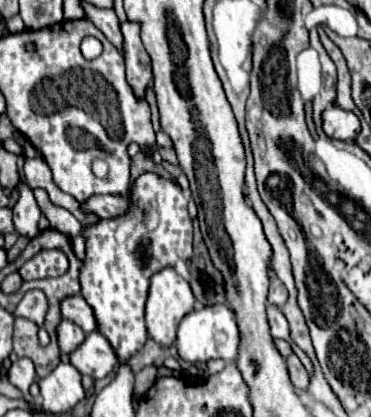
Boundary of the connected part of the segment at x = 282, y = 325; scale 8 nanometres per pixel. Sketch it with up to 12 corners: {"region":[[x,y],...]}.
{"region":[[267,305],[271,335],[289,341],[289,325],[279,307]]}

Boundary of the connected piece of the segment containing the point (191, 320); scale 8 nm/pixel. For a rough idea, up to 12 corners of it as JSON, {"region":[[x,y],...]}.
{"region":[[227,305],[179,323],[177,351],[197,365],[235,361],[239,327]]}

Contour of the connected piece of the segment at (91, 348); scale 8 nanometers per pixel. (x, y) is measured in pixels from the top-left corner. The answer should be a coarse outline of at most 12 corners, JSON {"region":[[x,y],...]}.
{"region":[[85,335],[69,361],[81,375],[103,379],[117,365],[109,341]]}

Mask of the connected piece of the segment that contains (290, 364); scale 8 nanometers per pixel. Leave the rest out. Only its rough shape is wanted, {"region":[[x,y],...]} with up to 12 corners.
{"region":[[293,353],[289,355],[291,383],[297,391],[305,391],[309,385],[309,373]]}

